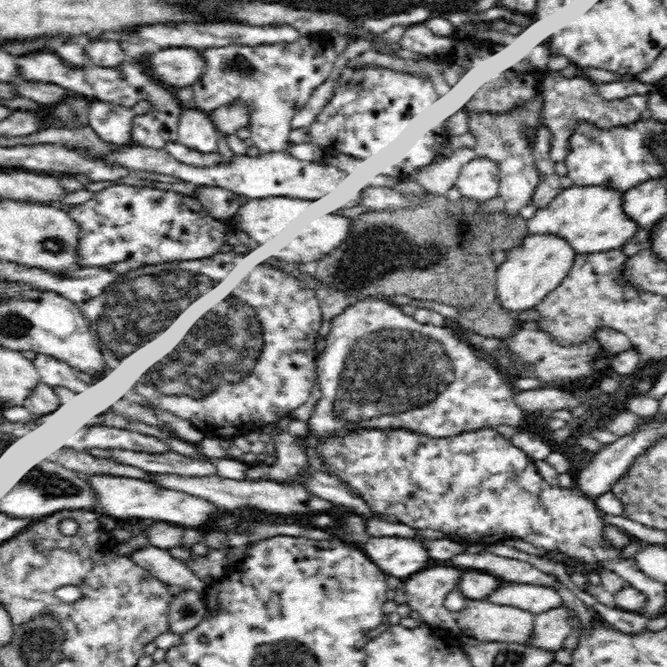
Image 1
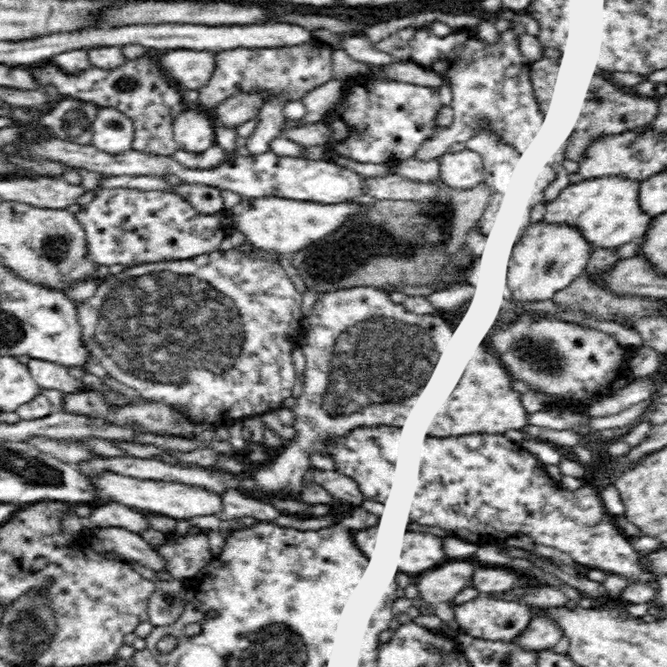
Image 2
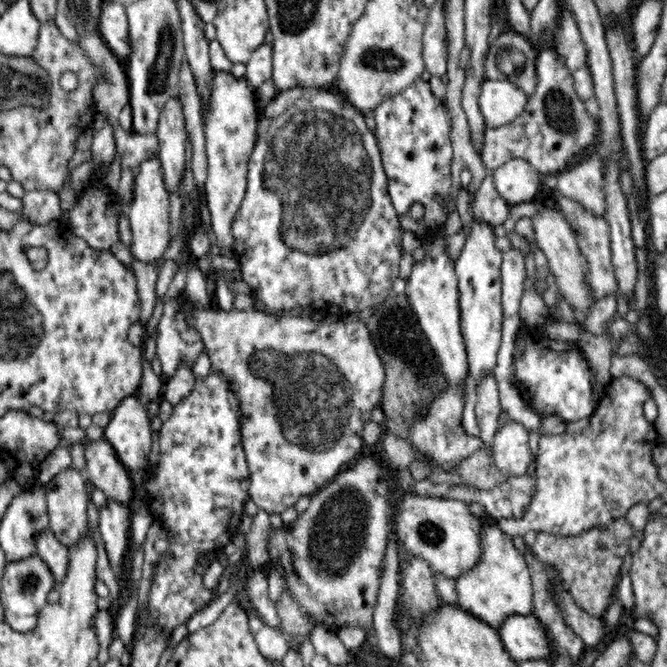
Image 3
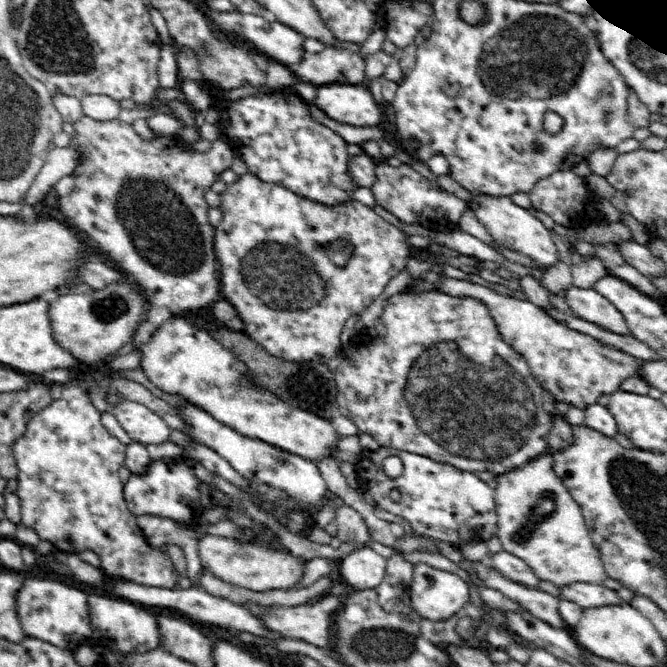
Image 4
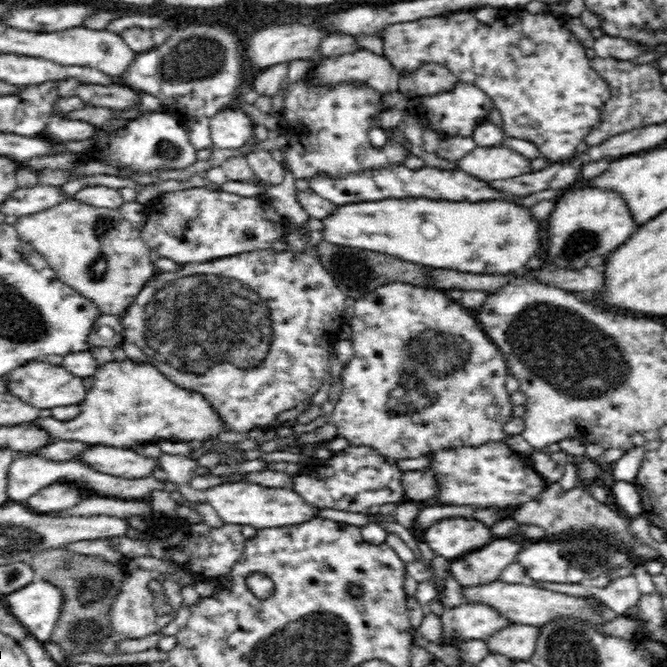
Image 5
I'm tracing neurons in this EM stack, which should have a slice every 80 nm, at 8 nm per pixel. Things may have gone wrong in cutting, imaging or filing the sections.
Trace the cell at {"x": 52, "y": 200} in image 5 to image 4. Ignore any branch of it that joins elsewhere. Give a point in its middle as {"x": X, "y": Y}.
{"x": 584, "y": 595}

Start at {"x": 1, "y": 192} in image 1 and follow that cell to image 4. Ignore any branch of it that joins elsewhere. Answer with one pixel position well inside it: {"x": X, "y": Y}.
{"x": 513, "y": 567}

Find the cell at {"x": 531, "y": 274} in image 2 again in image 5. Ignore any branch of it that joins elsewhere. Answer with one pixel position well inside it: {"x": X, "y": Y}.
{"x": 588, "y": 223}

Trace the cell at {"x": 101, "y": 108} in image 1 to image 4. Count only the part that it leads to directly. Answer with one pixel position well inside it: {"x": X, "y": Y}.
{"x": 436, "y": 594}

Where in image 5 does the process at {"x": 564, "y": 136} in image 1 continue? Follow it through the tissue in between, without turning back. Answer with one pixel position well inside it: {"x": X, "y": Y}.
{"x": 639, "y": 100}

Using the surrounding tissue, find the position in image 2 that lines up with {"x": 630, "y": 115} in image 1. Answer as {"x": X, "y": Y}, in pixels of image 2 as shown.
{"x": 641, "y": 114}

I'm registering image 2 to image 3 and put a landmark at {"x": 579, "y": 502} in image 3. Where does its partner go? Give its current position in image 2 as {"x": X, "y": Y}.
{"x": 520, "y": 107}

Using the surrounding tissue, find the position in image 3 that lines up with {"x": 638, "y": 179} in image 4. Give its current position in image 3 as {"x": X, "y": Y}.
{"x": 38, "y": 161}

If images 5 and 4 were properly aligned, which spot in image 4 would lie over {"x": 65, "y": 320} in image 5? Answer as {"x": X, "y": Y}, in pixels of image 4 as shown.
{"x": 595, "y": 468}

